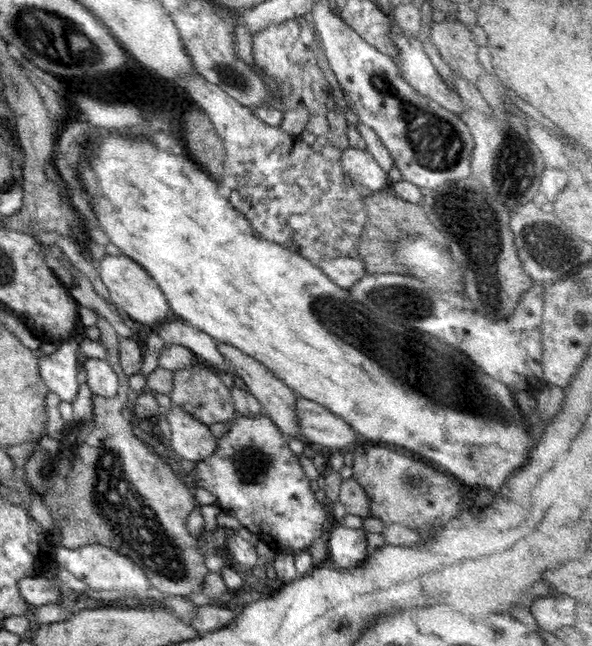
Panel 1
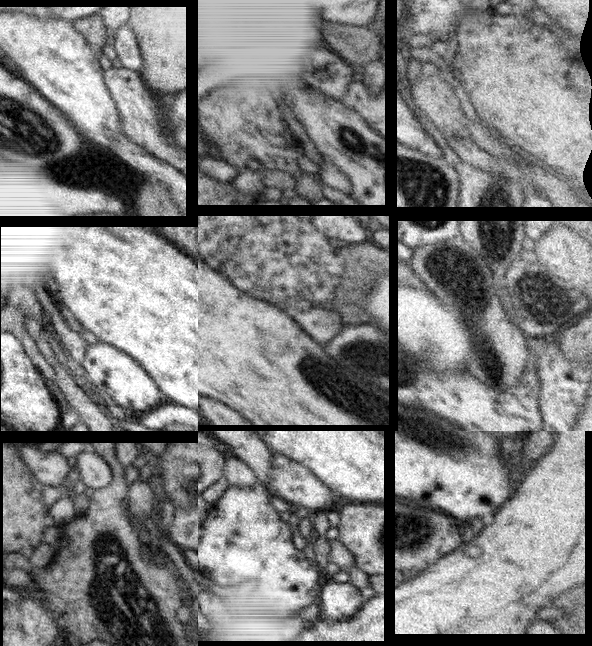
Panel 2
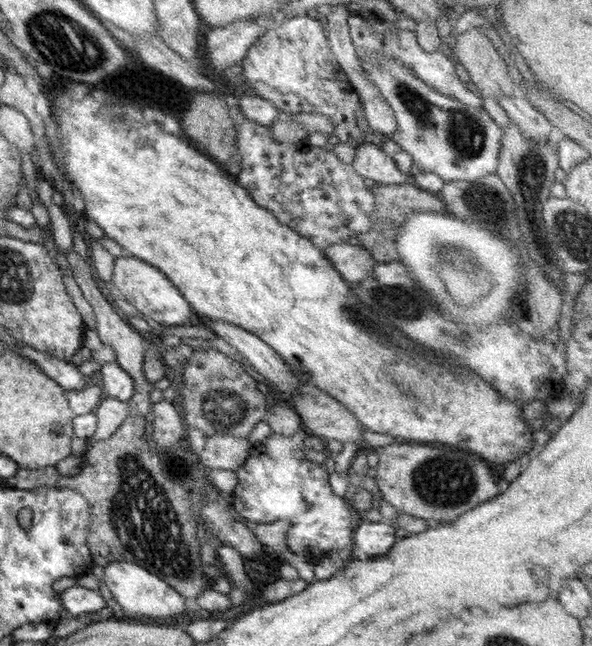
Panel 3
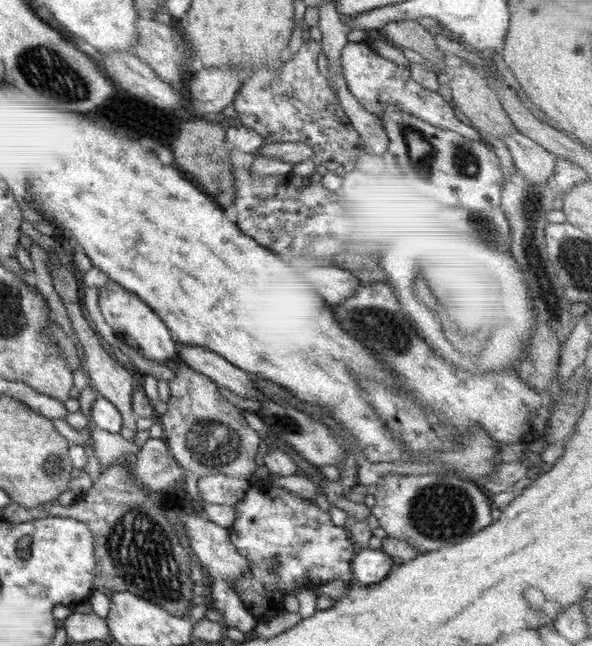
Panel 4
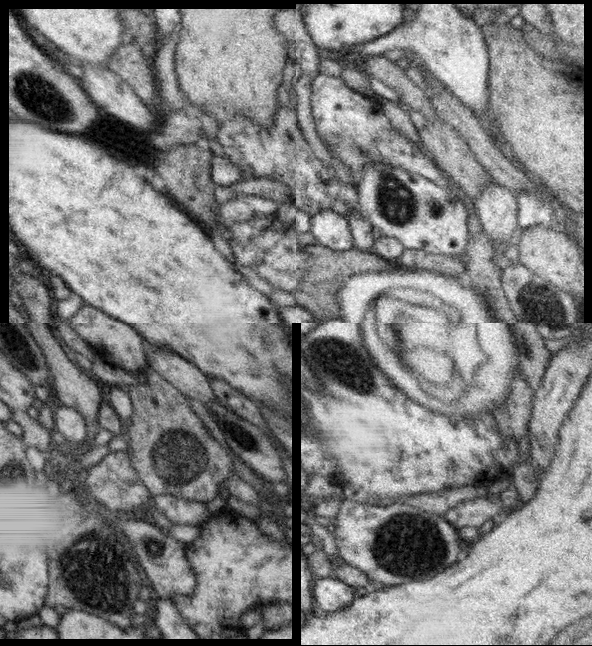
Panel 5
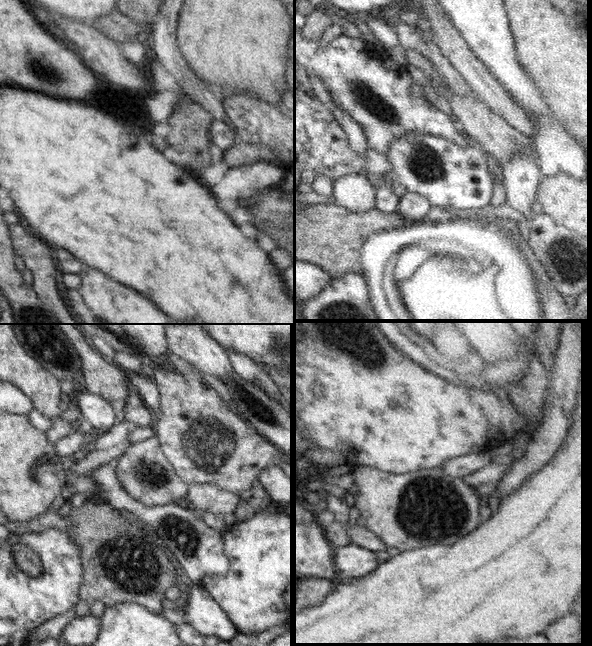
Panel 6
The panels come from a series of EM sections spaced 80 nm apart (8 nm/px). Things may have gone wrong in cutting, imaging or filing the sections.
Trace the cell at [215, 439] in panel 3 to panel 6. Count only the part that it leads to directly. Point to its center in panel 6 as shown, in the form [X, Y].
[207, 497]

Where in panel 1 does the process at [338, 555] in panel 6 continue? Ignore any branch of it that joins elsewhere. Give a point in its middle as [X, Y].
[347, 548]

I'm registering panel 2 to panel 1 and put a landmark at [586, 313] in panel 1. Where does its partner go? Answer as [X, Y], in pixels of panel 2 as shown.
[586, 366]

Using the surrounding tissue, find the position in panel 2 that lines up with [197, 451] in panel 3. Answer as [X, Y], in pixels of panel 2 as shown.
[171, 533]

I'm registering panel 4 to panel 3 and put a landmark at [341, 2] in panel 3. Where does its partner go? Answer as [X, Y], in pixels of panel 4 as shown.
[337, 34]

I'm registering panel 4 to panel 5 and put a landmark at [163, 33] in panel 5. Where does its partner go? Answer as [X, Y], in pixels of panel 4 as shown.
[174, 5]

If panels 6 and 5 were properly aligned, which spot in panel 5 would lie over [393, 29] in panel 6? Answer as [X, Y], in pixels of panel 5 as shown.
[375, 70]

